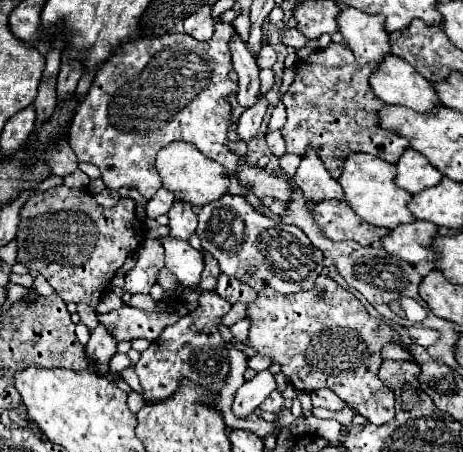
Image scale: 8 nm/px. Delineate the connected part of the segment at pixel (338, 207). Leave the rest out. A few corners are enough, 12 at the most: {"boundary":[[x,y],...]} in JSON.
{"boundary":[[338,199],[306,203],[328,239],[372,245],[388,233]]}

